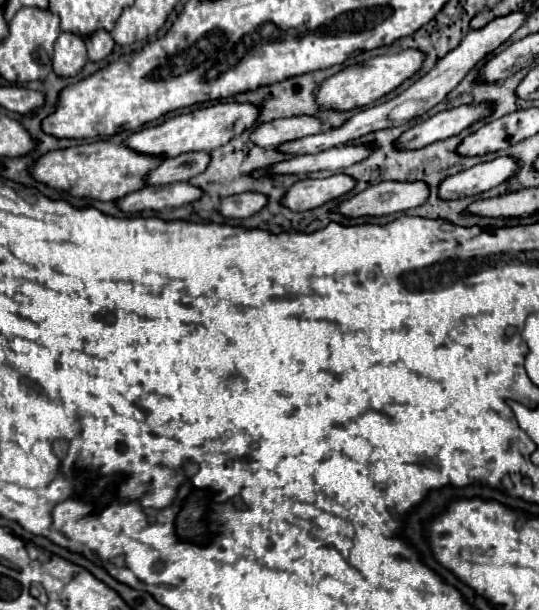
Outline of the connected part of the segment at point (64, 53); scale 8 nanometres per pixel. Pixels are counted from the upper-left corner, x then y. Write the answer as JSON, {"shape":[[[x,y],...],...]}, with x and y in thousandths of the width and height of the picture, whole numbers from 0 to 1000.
{"shape":[[[115,52],[100,72],[96,108],[108,125],[141,125],[160,105],[156,62],[134,52]]]}

